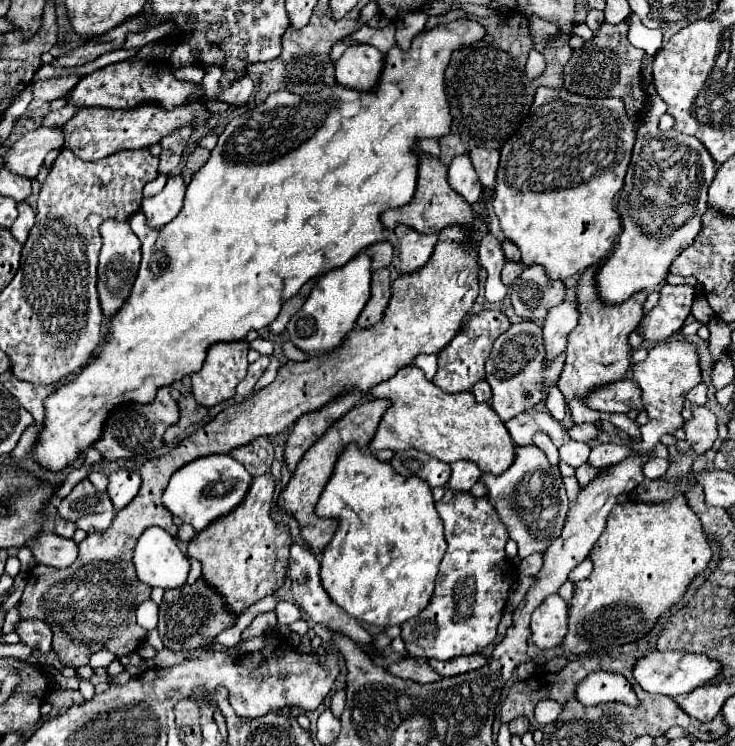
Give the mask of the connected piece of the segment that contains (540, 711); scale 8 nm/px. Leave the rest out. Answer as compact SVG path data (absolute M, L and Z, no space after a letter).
M543 699L535 707L534 717L539 725L553 723L561 713L561 705L555 699Z

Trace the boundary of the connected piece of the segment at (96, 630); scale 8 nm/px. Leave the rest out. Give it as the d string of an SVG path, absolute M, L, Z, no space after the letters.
M483 215L483 217L475 217L475 223L471 227L465 227L465 225L445 227L439 233L439 241L435 245L429 265L425 265L417 273L401 275L393 283L393 297L391 297L385 317L379 325L365 329L365 331L355 329L353 333L349 333L349 337L345 337L345 345L341 345L341 349L337 349L337 353L313 355L303 363L289 361L283 367L279 367L277 379L271 385L257 391L253 397L245 399L243 403L227 407L213 421L209 421L205 427L197 429L191 437L183 439L169 453L147 461L139 469L143 483L141 483L137 497L113 517L113 523L105 533L89 533L87 539L83 543L79 543L79 557L73 565L69 565L67 569L53 569L53 567L37 565L31 569L25 593L21 597L21 617L37 617L37 619L49 621L49 625L53 629L53 651L59 653L59 657L63 659L63 665L69 665L69 667L87 665L89 655L93 655L95 651L101 651L101 649L109 649L117 657L129 655L129 653L137 651L137 647L145 641L147 631L135 623L135 611L137 611L137 605L141 605L145 599L149 599L151 587L141 583L135 575L133 545L137 543L137 537L151 525L163 527L169 535L177 535L173 517L161 503L161 495L167 489L167 483L177 469L181 469L183 465L187 465L199 457L205 457L205 455L229 453L231 449L249 445L257 437L283 433L283 431L291 429L293 423L301 415L323 407L325 403L333 401L339 393L343 393L347 389L359 389L359 391L367 393L371 387L393 377L401 367L411 365L417 355L439 353L459 333L461 323L469 315L469 311L477 299L477 293L479 293L477 277L479 277L481 267L479 267L479 257L477 257L477 245L481 241L481 237L485 237L485 233L489 233L487 223L489 223L489 219L487 219L487 215Z

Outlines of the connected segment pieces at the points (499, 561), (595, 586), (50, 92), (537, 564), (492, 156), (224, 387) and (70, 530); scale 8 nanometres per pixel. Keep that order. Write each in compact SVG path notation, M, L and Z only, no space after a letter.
M447 489L443 499L437 503L437 511L443 521L447 551L439 565L429 605L417 617L403 623L401 637L405 645L415 643L415 657L449 661L465 653L481 651L497 637L497 625L517 569L505 559L509 531L501 525L493 505L489 505L489 497L473 497L467 491Z
M685 495L657 505L641 505L637 501L617 503L607 517L605 531L589 553L593 573L575 585L569 631L565 635L563 649L581 655L601 647L627 645L645 637L657 625L659 617L685 595L689 583L707 569L711 557L713 551L707 535L703 533L699 517L689 509Z
M71 75L71 77L55 77L55 79L47 79L47 81L37 81L33 87L33 101L29 103L29 113L37 107L41 107L43 103L51 103L55 99L65 97L75 85L77 85L79 77Z
M533 553L529 557L525 557L519 565L519 571L521 575L531 575L535 577L539 571L541 571L541 565L543 565L543 555L541 553Z
M477 147L469 151L471 163L479 175L479 181L483 187L493 189L495 185L495 171L499 165L499 151L497 149L485 149L485 147Z
M247 341L211 345L201 373L191 377L191 391L199 405L213 407L235 395L237 383L245 379L241 367L247 369L249 365L247 351Z
M57 517L57 521L55 521L55 533L57 533L57 535L71 539L71 537L73 537L73 533L75 533L75 529L77 529L77 527L75 527L73 523L69 523L69 521L65 521L65 519Z

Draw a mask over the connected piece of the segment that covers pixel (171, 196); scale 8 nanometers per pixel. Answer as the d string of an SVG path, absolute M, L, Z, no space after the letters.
M181 175L169 177L161 193L145 197L141 203L141 211L145 213L147 225L153 229L161 229L169 221L173 221L173 217L177 217L177 213L183 207L183 195L185 195L185 183Z

